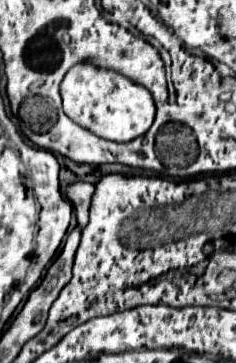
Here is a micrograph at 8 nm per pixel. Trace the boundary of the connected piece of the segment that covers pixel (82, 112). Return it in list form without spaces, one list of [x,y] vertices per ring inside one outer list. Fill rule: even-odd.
[[[80,63],[72,67],[60,85],[60,93],[62,93],[64,113],[80,127],[108,141],[116,143],[132,141],[144,135],[154,121],[156,107],[152,95],[142,85],[132,83],[120,73],[92,67],[90,63]]]

